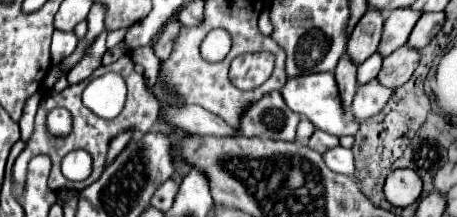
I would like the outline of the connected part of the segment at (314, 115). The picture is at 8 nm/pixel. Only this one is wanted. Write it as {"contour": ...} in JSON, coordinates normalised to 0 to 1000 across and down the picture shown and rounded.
{"contour":[[[678,336],[678,346],[665,346],[665,355],[635,355],[626,373],[626,392],[617,401],[613,438],[621,447],[626,484],[643,521],[665,530],[696,594],[718,604],[718,613],[726,613],[735,631],[779,622],[779,604],[788,585],[783,558],[761,548],[757,512],[748,502],[748,475],[744,475],[744,447],[740,447],[740,410],[735,410],[735,373],[731,373],[731,336]]]}

